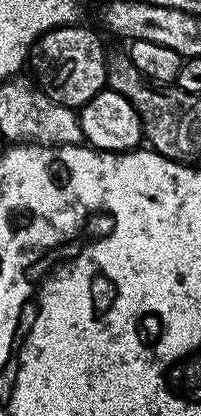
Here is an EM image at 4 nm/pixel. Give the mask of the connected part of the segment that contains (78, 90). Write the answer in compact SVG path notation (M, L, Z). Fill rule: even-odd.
M76 23L53 28L43 33L31 46L27 61L32 79L47 98L74 110L80 110L95 94L106 91L105 61L107 51L101 40L89 28L77 28Z

